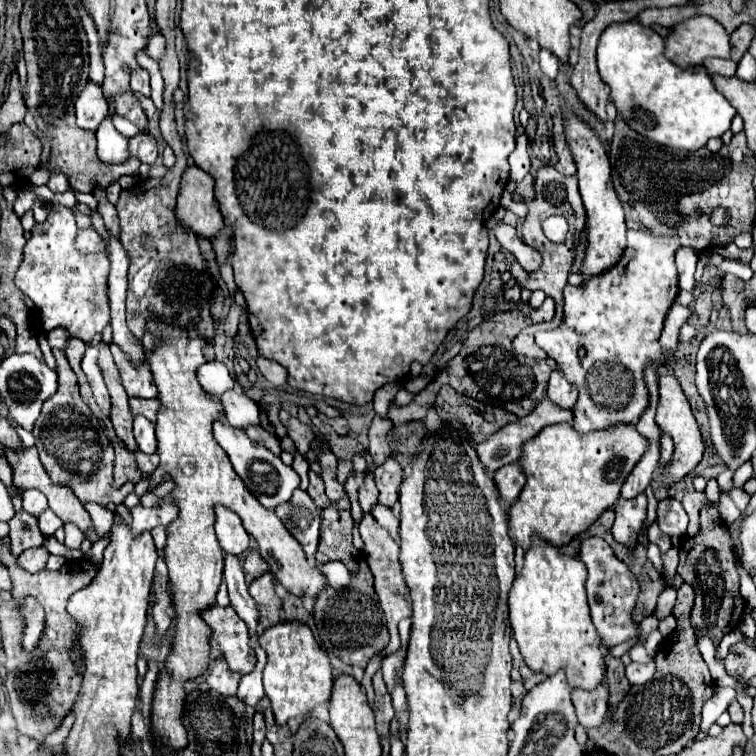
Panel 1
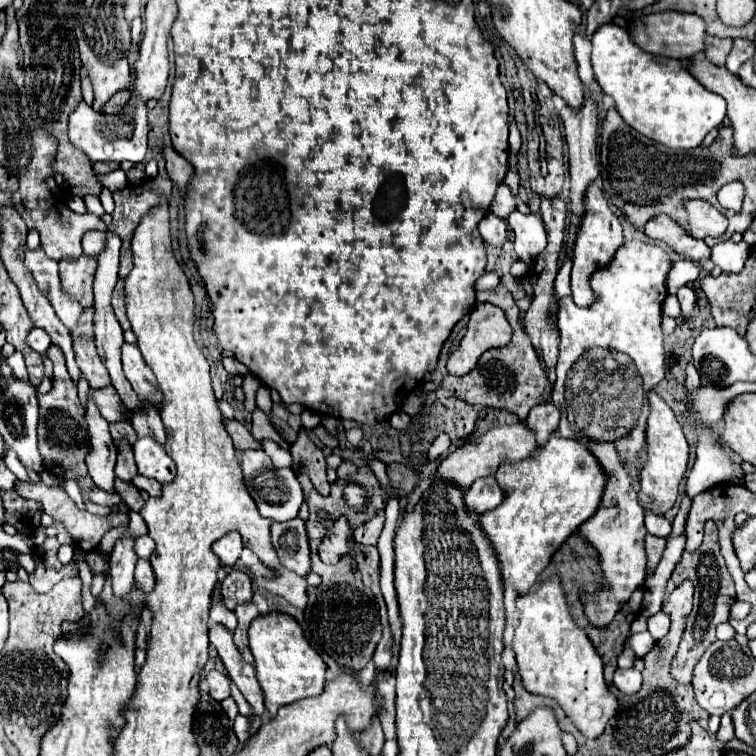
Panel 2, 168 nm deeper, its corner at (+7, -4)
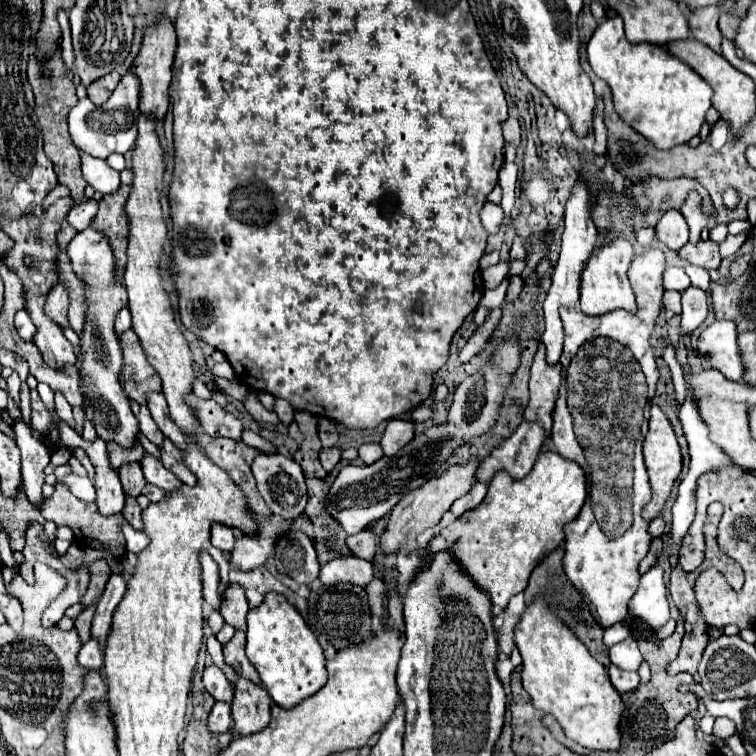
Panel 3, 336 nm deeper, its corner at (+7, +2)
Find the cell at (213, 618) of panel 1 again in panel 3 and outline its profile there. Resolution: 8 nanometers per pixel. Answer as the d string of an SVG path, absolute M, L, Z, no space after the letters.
M247 678L235 682L235 696L231 704L233 730L237 734L253 734L263 730L271 720L271 698L267 690Z

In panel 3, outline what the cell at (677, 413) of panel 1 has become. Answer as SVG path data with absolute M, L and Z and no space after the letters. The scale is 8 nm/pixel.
M653 404L651 406L651 418L649 418L649 432L647 432L647 438L645 438L645 444L643 444L643 456L645 456L645 466L647 466L647 474L649 474L649 482L651 482L651 490L653 490L653 498L651 502L643 508L643 518L647 520L653 520L661 514L669 494L671 494L671 488L673 488L673 482L679 478L679 472L681 472L681 448L679 448L679 442L677 442L677 436L673 432L673 426L669 422L669 418L663 414L663 410Z

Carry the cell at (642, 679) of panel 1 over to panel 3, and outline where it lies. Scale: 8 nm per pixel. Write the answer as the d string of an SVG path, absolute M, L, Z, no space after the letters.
M613 664L609 666L609 678L611 678L617 692L631 692L639 686L639 674L637 672L627 672L627 670L621 670Z

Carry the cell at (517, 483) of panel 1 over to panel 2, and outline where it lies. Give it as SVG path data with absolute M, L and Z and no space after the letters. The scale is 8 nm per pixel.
M491 476L491 478L475 480L471 490L467 490L467 494L465 494L465 508L475 514L483 514L483 512L499 506L501 500L503 500L503 492L497 486L495 478Z

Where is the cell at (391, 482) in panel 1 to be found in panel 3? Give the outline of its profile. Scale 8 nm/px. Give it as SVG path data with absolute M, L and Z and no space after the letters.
M363 530L357 536L349 536L347 538L347 546L349 550L363 560L373 560L375 550L377 550L377 538L373 530Z

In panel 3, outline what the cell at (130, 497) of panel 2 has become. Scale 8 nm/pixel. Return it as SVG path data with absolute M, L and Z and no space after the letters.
M127 496L125 498L125 508L123 508L123 516L127 518L127 522L135 528L135 530L141 530L143 528L143 520L141 520L141 506L137 504L135 498Z

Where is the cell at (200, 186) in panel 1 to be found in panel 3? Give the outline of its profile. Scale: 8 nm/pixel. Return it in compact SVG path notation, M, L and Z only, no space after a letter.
M161 22L157 28L151 28L145 32L143 46L139 56L135 58L135 74L141 80L141 104L139 110L141 114L151 116L155 122L165 120L167 104L169 104L169 82L171 82L171 64L173 64L173 54L175 54L177 38L171 22Z

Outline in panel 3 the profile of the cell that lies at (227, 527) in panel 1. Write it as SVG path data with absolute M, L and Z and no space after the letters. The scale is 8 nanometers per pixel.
M213 524L211 528L211 544L219 550L223 550L225 554L229 554L235 546L235 532L233 528L225 526L225 524Z

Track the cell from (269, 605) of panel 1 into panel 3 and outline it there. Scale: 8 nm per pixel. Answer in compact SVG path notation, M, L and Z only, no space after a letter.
M237 630L235 636L223 646L223 656L225 656L225 662L237 670L237 674L247 676L251 682L261 684L255 666L245 656L245 632L243 630Z

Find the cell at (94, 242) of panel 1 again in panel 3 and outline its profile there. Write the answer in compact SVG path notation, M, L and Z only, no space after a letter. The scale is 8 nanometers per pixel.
M57 282L47 298L47 316L57 322L61 328L67 328L67 308L69 308L69 292L63 282Z

